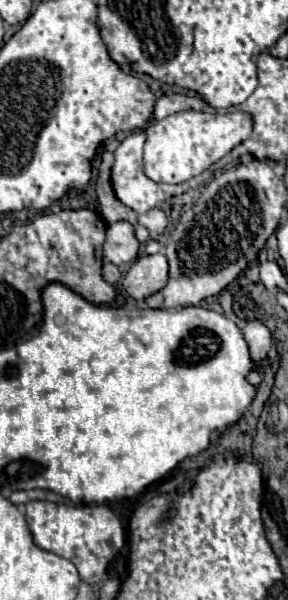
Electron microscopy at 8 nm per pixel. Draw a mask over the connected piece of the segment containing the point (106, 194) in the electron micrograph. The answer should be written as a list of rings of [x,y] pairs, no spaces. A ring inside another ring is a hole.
[[[102,164],[100,166],[100,174],[98,174],[98,180],[96,180],[96,194],[98,194],[100,214],[106,220],[106,224],[116,222],[116,216],[118,216],[118,220],[124,218],[124,212],[120,212],[122,210],[122,204],[116,200],[116,194],[114,194],[114,190],[110,186],[110,170],[108,170],[108,164]]]

